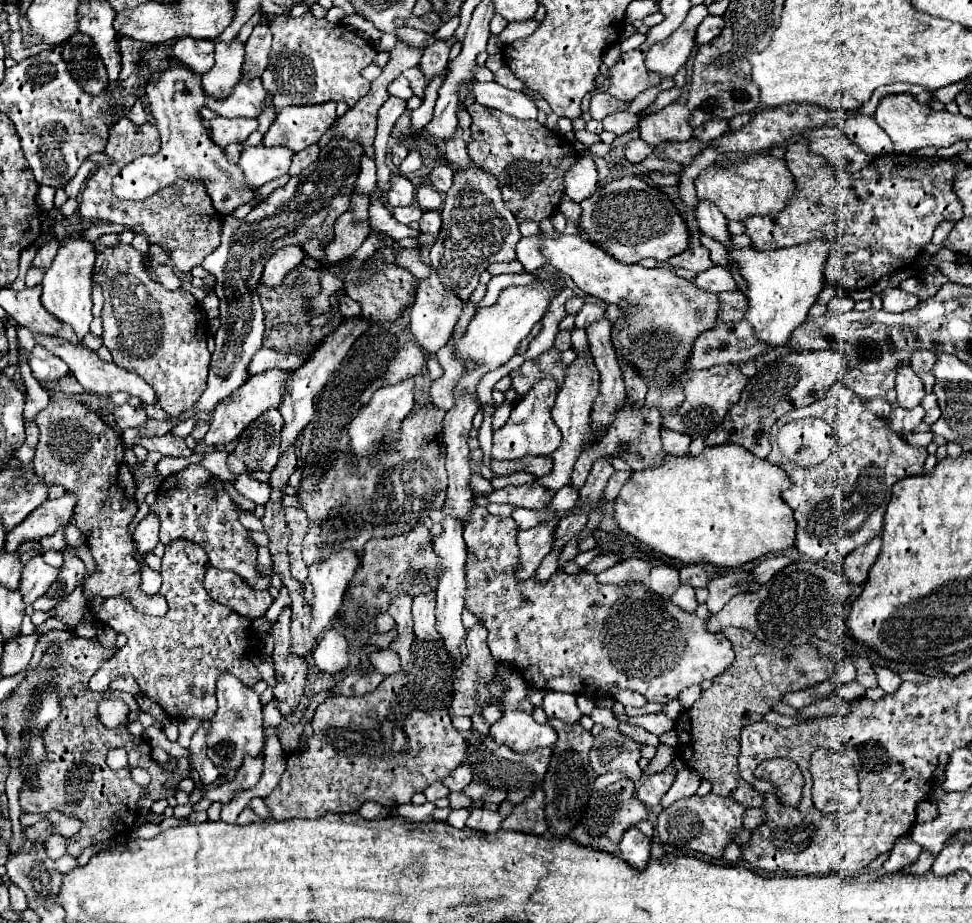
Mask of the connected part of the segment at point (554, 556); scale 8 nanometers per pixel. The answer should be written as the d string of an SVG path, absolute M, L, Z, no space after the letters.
M557 548L557 550L553 550L547 558L543 558L543 562L541 562L541 566L537 568L537 578L541 578L543 582L547 582L549 580L549 576L557 570L557 560L559 560L559 554L561 554L561 548Z

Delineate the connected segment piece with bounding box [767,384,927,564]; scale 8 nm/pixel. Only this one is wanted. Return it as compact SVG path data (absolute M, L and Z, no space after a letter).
M835 384L825 398L811 406L781 416L781 426L805 416L821 418L833 428L837 446L829 458L817 466L801 468L783 456L779 448L773 448L767 460L791 474L791 488L783 492L783 500L795 512L799 552L813 560L843 564L849 552L881 534L891 486L901 478L921 474L927 450L907 444L901 434L895 434L883 418L869 412L863 400L843 384Z

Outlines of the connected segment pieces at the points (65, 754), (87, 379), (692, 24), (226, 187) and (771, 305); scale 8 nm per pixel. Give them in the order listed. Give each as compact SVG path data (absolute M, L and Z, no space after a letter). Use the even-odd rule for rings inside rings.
M79 636L69 638L61 646L61 659L57 672L53 676L55 690L59 694L61 714L49 722L43 732L45 740L45 760L33 778L23 783L19 792L19 802L24 813L42 813L59 810L67 816L75 816L83 822L81 830L75 836L67 838L67 854L79 856L85 848L105 842L117 834L129 832L133 824L131 808L137 808L141 798L169 798L179 790L181 778L173 778L177 764L171 762L169 766L159 766L151 756L151 746L143 742L143 738L133 738L127 726L119 728L105 728L97 718L97 704L111 696L111 692L93 692L89 690L89 678L109 660L115 656L115 648L103 648L99 642L91 642ZM77 658L77 660L69 660ZM111 748L125 748L129 754L129 764L123 770L111 770L105 762L105 756ZM53 760L53 762L51 762ZM141 766L149 770L151 784L147 788L137 786L131 780L131 768Z
M35 334L35 342L41 344L41 346L45 346L49 352L57 354L57 356L69 366L69 370L73 372L73 376L77 378L77 382L79 382L83 388L93 390L93 392L99 394L99 396L109 396L109 394L113 394L113 392L127 392L129 396L139 398L143 406L157 404L157 392L155 392L155 390L153 390L153 388L151 388L141 376L137 376L135 372L127 372L127 370L115 366L113 362L103 362L95 352L87 350L83 344L73 346L73 344L67 342L67 340L45 338L45 336L41 336L41 334Z
M697 4L691 6L687 12L687 18L681 22L681 26L671 34L671 38L665 38L657 42L649 54L647 54L647 68L661 74L661 76L675 76L677 70L687 62L691 48L695 44L695 32L697 26L707 16L707 6Z
M171 60L161 76L147 82L147 98L149 108L155 118L155 126L163 140L161 152L155 156L141 156L129 162L115 178L113 178L113 194L125 200L145 200L153 196L157 190L177 182L177 180L195 180L203 182L207 194L213 200L213 206L219 214L227 216L241 204L251 202L253 206L259 202L257 188L245 186L243 172L237 164L231 164L225 150L219 148L207 134L205 122L199 110L205 106L205 92L201 86L201 76L189 70L179 60Z
M699 202L697 222L705 236L717 240L727 250L727 260L747 282L745 296L749 300L749 312L745 320L755 328L757 338L771 346L787 344L791 332L805 322L809 308L815 304L819 292L825 284L825 260L833 250L833 242L809 240L791 248L779 248L769 252L757 252L755 248L735 248L731 234L727 230L727 218L713 208L709 202Z

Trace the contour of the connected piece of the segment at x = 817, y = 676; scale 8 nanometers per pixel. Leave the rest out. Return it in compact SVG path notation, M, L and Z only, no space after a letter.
M729 628L723 630L723 634L731 640L737 658L733 666L725 674L717 676L713 686L703 692L697 706L693 704L691 714L683 714L677 722L677 734L681 740L679 752L681 756L685 756L685 762L699 772L701 778L707 778L713 784L717 796L729 796L737 788L737 804L745 808L757 808L761 806L763 796L757 794L737 774L741 730L757 720L763 720L763 716L771 710L773 704L781 700L785 692L795 692L811 684L829 680L837 672L837 660L831 656L821 656L815 644L777 650L765 646L747 630Z

